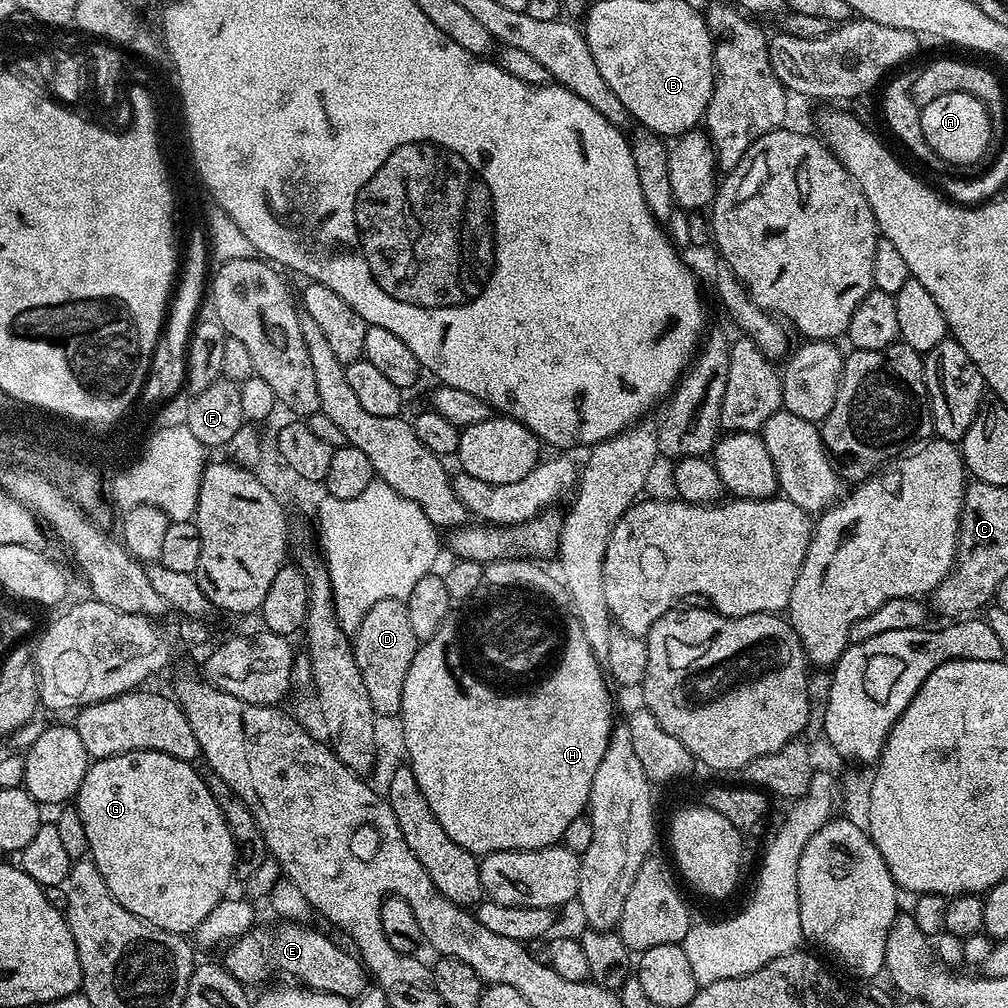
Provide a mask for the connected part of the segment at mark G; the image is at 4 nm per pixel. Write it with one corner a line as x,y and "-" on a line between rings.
123,752
117,756
107,756
101,760
93,759
86,770
86,778
82,778
82,786
76,791
74,807
82,818
82,826
86,826
86,838
90,859
96,863
96,869
102,874
106,886
110,886
110,894
118,898
130,914
150,922
167,932
179,932
181,934
195,933
197,926
218,906
218,902
229,895
228,887
234,881
234,865
236,862
236,844
232,841
230,830
226,826
226,818
214,802
214,794
206,786
203,775
192,769
193,765
186,760
179,760
170,754
161,752

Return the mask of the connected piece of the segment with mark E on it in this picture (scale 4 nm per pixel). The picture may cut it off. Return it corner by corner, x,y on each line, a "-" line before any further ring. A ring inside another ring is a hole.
280,922
277,925
277,928
253,927
251,932
227,945
225,952
228,953
222,957
222,963
239,984
267,985
272,982
267,980
272,980
275,976
289,976
292,979
289,981
316,992
349,998
358,998
369,987
370,976
359,955
351,951
348,953
346,949
332,944
330,937
307,928
307,923

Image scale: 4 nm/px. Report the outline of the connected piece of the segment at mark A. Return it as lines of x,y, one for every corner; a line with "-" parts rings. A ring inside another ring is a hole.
955,92
942,94
942,98
934,98
934,102
923,105
920,109
922,118
922,134
926,134
926,142
944,159
945,165
972,164
984,156
988,143
994,140
992,123
978,98
970,94

